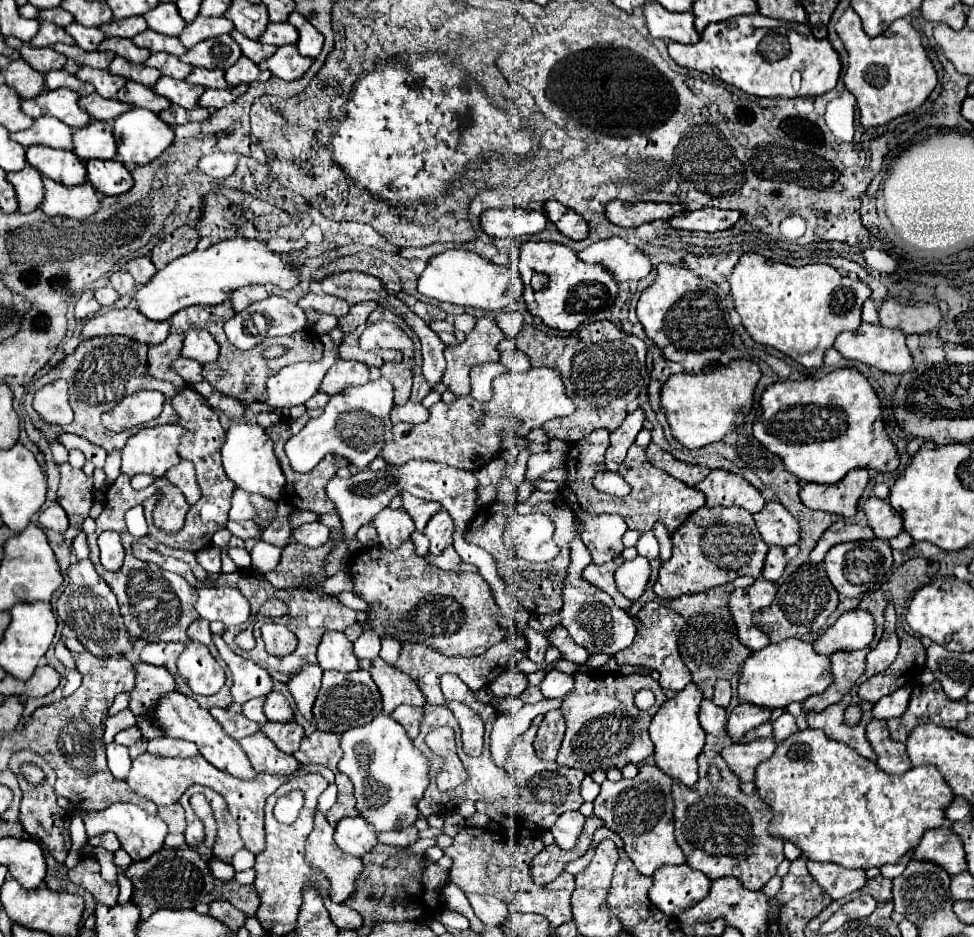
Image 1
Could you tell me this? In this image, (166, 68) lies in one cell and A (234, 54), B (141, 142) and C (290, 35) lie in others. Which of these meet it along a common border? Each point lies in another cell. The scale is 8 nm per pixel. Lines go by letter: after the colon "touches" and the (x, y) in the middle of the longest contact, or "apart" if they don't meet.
A: touches (185, 62)
B: apart
C: apart

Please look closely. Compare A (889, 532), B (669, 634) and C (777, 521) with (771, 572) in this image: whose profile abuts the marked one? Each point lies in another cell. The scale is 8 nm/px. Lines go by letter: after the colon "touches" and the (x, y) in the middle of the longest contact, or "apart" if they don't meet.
A: apart
B: apart
C: touches (778, 545)

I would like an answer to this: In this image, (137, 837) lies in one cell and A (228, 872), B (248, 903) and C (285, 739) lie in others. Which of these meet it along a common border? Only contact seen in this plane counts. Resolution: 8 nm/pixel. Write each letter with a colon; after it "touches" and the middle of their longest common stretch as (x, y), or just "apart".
A: apart
B: touches (149, 856)
C: apart

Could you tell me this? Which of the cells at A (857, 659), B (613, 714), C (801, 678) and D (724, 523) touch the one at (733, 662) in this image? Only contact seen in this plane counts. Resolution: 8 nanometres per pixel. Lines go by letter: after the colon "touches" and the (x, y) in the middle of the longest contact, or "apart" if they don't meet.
A: apart
B: apart
C: touches (744, 661)
D: touches (703, 591)

